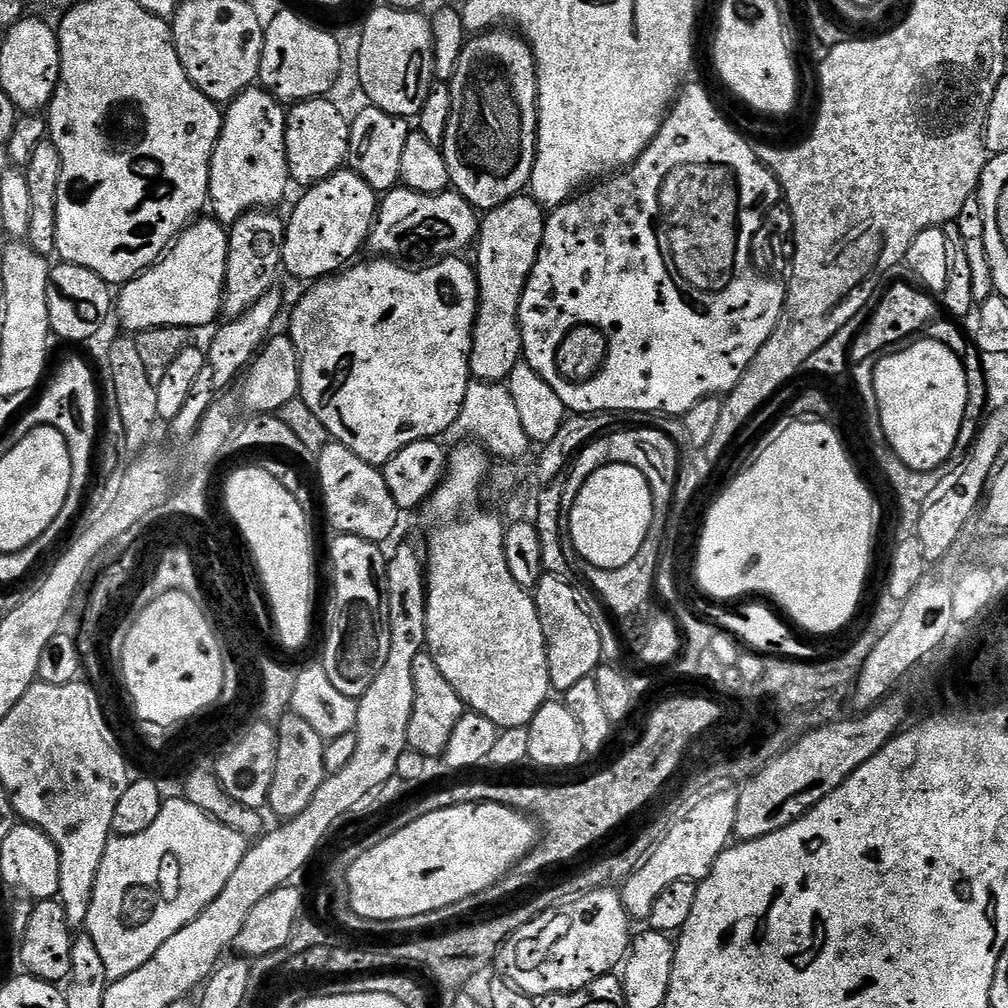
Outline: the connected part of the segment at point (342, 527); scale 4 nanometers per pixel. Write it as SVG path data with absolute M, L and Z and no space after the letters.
M330 442L318 454L320 460L320 488L324 491L324 508L328 511L328 520L337 529L337 533L346 536L357 536L363 540L385 542L396 532L396 523L402 516L401 509L397 508L394 498L384 481L383 471L377 465L368 464L358 454L354 454L346 446Z

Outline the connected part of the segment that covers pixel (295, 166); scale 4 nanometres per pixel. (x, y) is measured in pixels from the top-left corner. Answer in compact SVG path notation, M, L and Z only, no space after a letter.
M327 98L297 100L286 112L286 162L291 183L311 186L330 178L348 163L350 124Z

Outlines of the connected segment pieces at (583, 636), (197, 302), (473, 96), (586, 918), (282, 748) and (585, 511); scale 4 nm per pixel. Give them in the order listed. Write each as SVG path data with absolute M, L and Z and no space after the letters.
M545 574L534 589L538 618L542 622L542 634L548 655L548 682L557 693L563 694L570 686L592 676L602 663L604 651L602 638L590 618L585 601L580 601L572 580L563 576Z
M215 218L197 219L188 225L164 253L162 259L135 276L119 289L114 312L120 315L125 333L135 334L151 328L204 328L221 315L224 306L228 228Z
M489 30L473 35L465 43L462 58L458 58L450 87L452 109L442 151L451 187L465 196L477 210L502 206L502 202L521 195L529 187L536 161L538 85L531 44L512 30Z
M602 886L593 892L586 892L575 897L571 902L565 902L552 909L551 912L541 912L507 940L500 949L498 968L503 979L509 984L515 984L526 995L539 998L553 996L559 992L573 992L585 988L600 976L609 975L616 963L623 961L629 954L629 947L633 941L633 933L628 933L630 917L624 909L623 899L614 887Z
M289 711L283 716L276 729L276 761L274 762L274 778L270 778L270 794L267 811L280 816L281 821L292 820L306 806L310 806L310 798L318 794L318 786L322 786L324 777L324 745L325 737L316 729L315 723L299 711Z
M605 463L596 473L591 474L585 485L582 486L581 492L577 496L576 505L569 514L569 533L572 535L573 548L576 549L576 555L581 561L585 560L585 565L594 568L605 568L606 570L614 570L618 566L626 566L626 562L630 562L630 558L634 558L634 554L638 554L638 550L642 550L642 542L646 542L646 534L652 525L652 495L650 494L650 486L646 482L646 478L642 478L642 470L634 470L634 466L629 464L610 464Z

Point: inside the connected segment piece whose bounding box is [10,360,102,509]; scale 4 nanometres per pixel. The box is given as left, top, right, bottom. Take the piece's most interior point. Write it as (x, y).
(70, 405)

